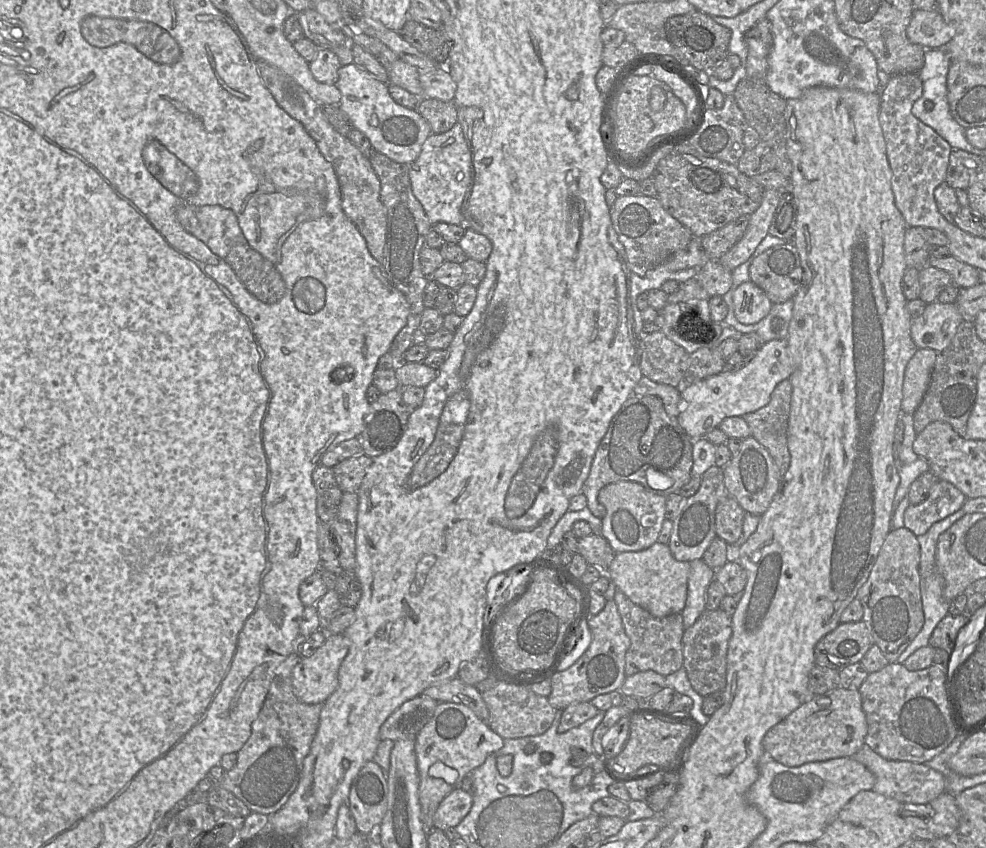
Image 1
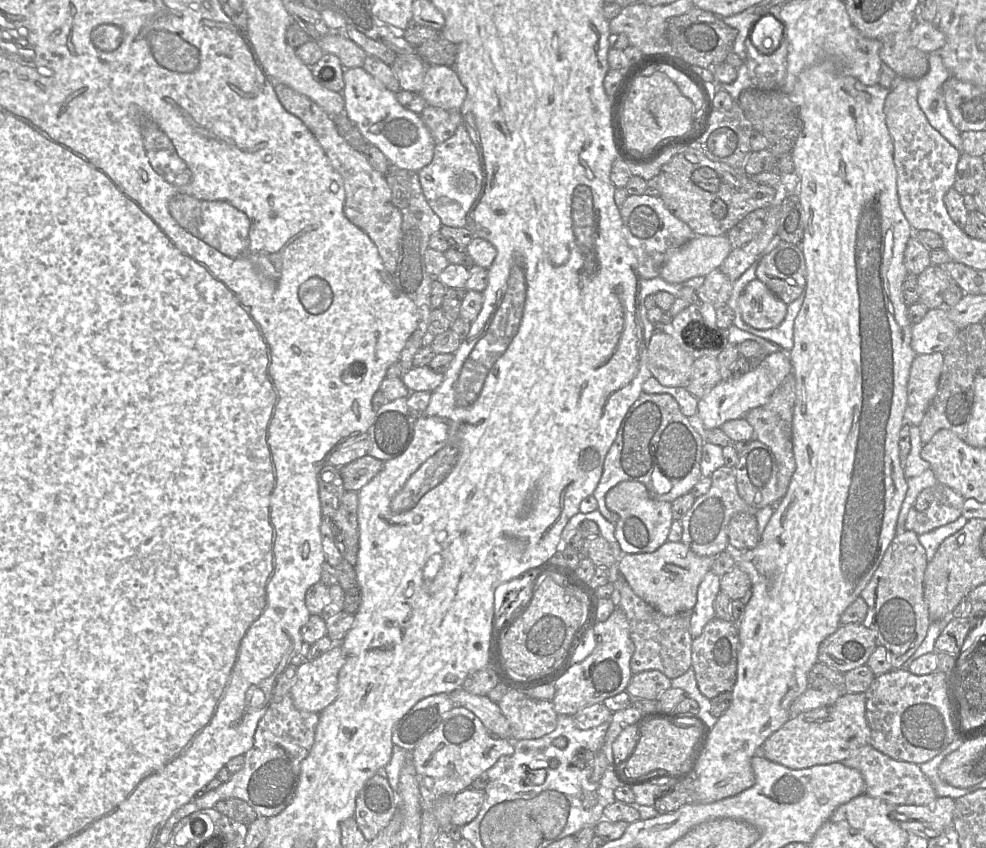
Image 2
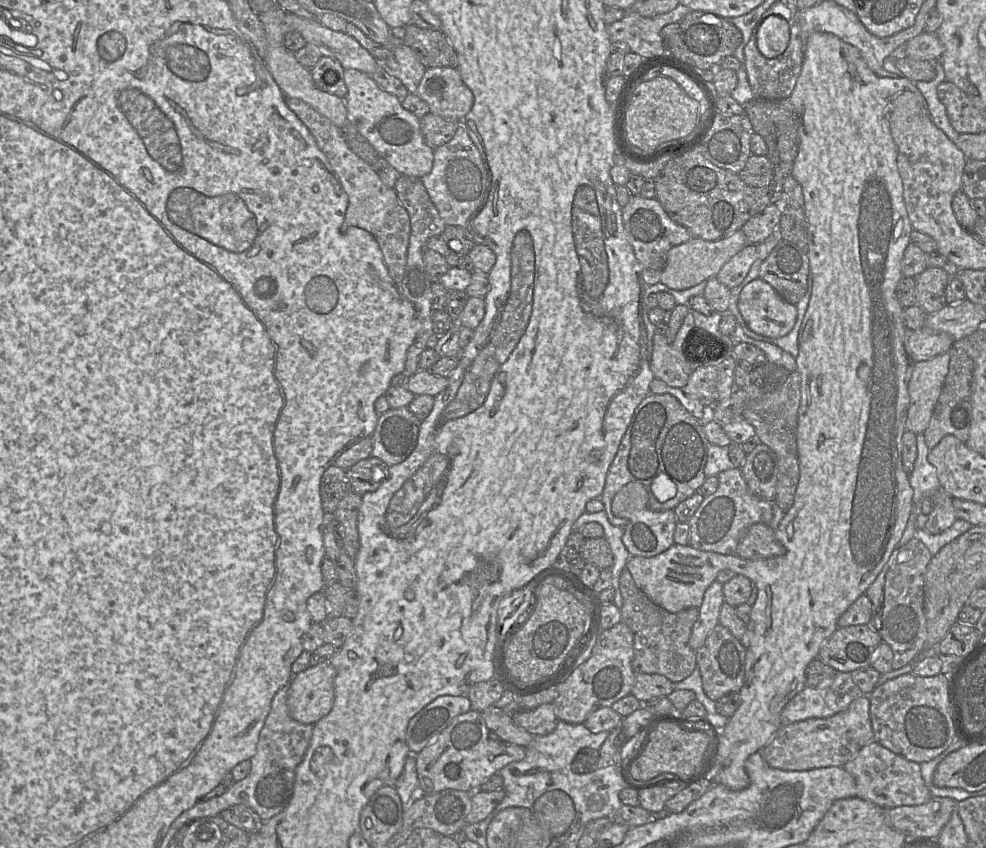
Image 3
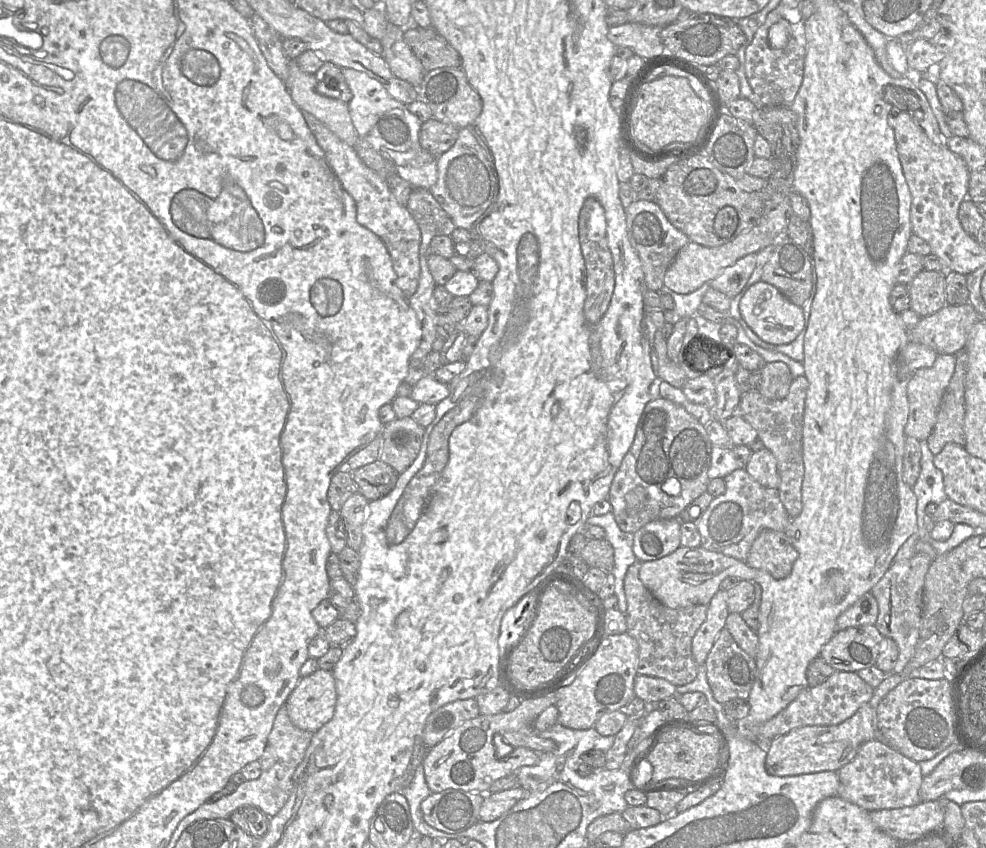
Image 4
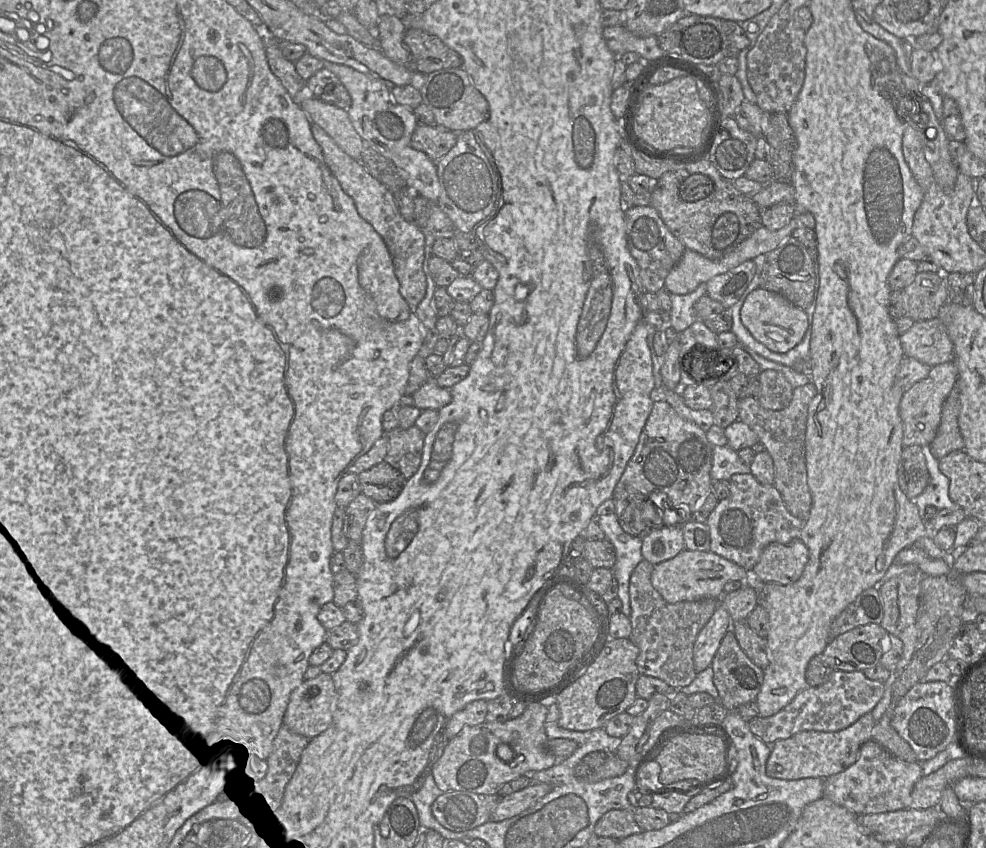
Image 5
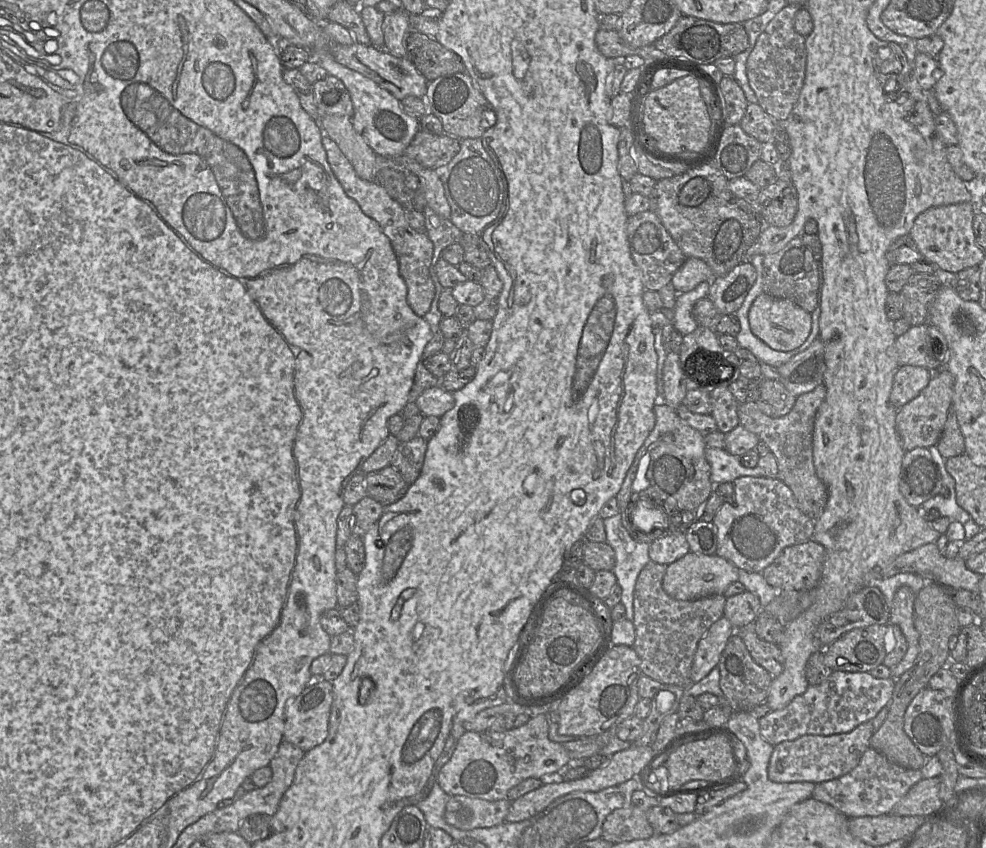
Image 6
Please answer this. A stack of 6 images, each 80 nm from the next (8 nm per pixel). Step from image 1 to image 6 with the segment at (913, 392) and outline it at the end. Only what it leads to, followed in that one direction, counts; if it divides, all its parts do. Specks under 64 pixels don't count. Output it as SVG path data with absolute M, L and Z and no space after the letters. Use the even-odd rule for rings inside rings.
M947 370L933 371L929 384L921 393L898 409L896 428L905 452L914 448L935 446L942 434L948 413L952 409L955 379Z

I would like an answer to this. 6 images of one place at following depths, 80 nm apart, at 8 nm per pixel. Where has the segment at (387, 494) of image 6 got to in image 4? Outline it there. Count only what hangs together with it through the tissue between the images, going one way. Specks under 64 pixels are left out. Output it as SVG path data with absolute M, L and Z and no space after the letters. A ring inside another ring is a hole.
M380 459L352 473L357 493L369 502L386 496L396 485L399 473Z

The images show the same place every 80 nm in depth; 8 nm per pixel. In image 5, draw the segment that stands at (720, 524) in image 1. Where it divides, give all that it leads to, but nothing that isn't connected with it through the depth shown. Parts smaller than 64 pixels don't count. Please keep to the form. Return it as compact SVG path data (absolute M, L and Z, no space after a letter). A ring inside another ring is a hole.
M800 540L787 544L773 542L763 551L753 572L764 582L789 585L802 575L809 560L809 550Z

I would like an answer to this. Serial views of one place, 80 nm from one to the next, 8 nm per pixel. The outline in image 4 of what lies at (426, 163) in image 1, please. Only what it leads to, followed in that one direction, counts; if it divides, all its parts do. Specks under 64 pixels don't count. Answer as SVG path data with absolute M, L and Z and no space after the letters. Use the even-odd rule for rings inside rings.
M470 128L459 129L455 144L437 157L437 181L429 192L458 228L470 230L475 221L496 202L498 174Z

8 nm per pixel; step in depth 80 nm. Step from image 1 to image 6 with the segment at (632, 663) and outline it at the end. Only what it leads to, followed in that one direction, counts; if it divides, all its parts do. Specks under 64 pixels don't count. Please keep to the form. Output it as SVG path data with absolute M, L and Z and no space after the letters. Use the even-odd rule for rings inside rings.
M649 561L638 575L634 593L633 649L641 660L640 670L658 682L689 687L691 668L698 642L713 623L724 616L726 597L715 594L695 600L676 600L663 589L662 582L668 565Z

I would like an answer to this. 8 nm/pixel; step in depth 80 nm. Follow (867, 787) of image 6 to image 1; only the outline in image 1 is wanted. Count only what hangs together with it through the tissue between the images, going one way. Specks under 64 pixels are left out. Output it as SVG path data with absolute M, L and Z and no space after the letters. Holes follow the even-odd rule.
M863 745L851 756L875 776L873 791L899 801L901 804L925 804L946 792L946 779L940 772L925 764L887 760Z

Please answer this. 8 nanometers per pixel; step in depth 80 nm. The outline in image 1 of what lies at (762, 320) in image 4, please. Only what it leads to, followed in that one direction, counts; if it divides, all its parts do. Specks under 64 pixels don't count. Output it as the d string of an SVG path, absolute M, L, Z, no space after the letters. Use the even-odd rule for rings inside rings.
M752 281L742 283L733 294L734 314L742 324L756 324L771 311L773 303Z

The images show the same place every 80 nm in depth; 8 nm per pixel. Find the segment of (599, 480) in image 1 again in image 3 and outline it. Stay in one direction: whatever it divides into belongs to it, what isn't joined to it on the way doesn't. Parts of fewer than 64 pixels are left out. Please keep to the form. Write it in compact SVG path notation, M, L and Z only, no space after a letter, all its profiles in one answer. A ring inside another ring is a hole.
M649 394L645 397L635 409L621 439L599 497L609 522L622 528L628 524L629 519L613 514L611 502L614 495L629 482L638 482L645 487L648 492L647 507L654 511L674 510L680 502L696 493L707 478L704 468L709 444L701 421L694 418L674 396ZM661 474L667 475L677 488L676 495L666 501L659 501L651 487L653 480Z

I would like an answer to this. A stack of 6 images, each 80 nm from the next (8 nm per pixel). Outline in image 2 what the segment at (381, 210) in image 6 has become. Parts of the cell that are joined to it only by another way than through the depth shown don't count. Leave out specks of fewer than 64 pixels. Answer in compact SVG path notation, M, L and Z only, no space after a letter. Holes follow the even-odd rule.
M272 82L272 85L285 110L304 123L342 178L345 190L345 217L371 239L385 269L391 275L396 268L402 216L391 202L391 190L384 175L372 167L363 153L357 152L339 135L331 117L317 104L280 82Z

